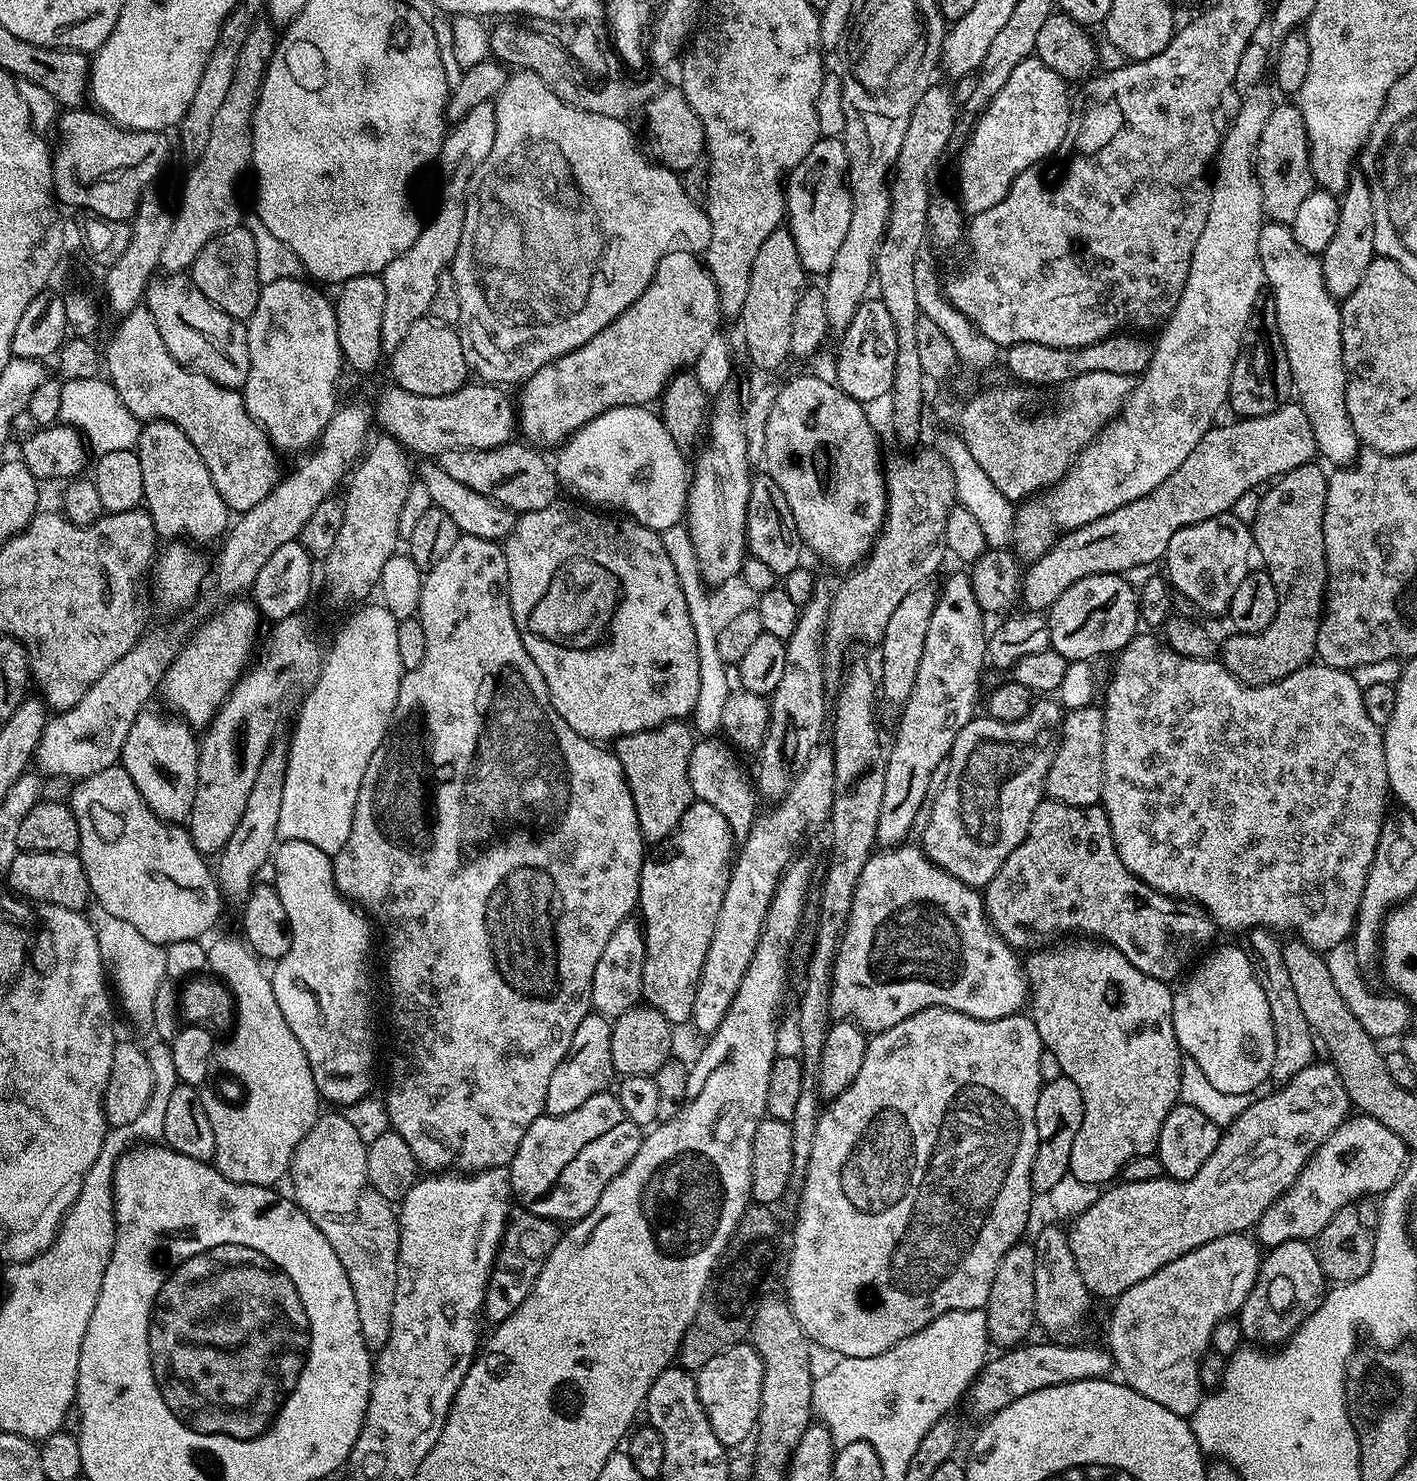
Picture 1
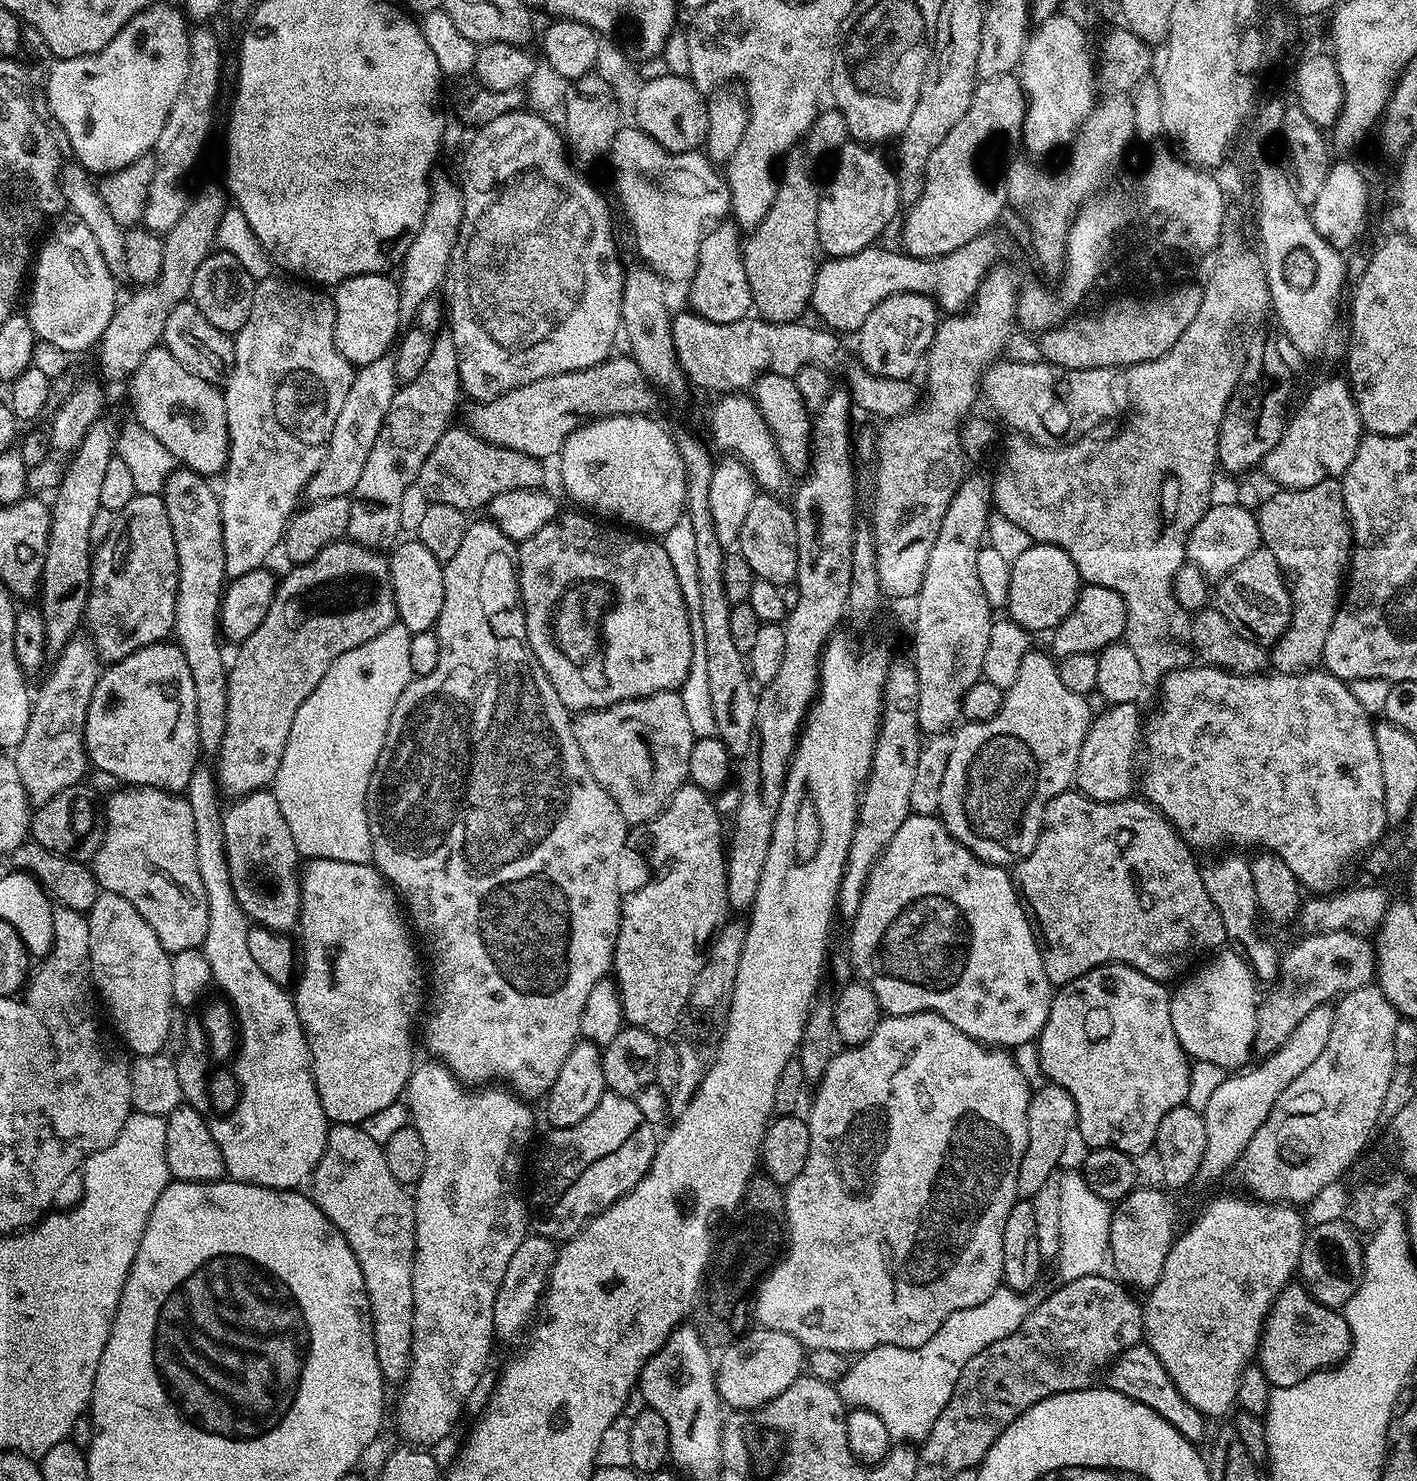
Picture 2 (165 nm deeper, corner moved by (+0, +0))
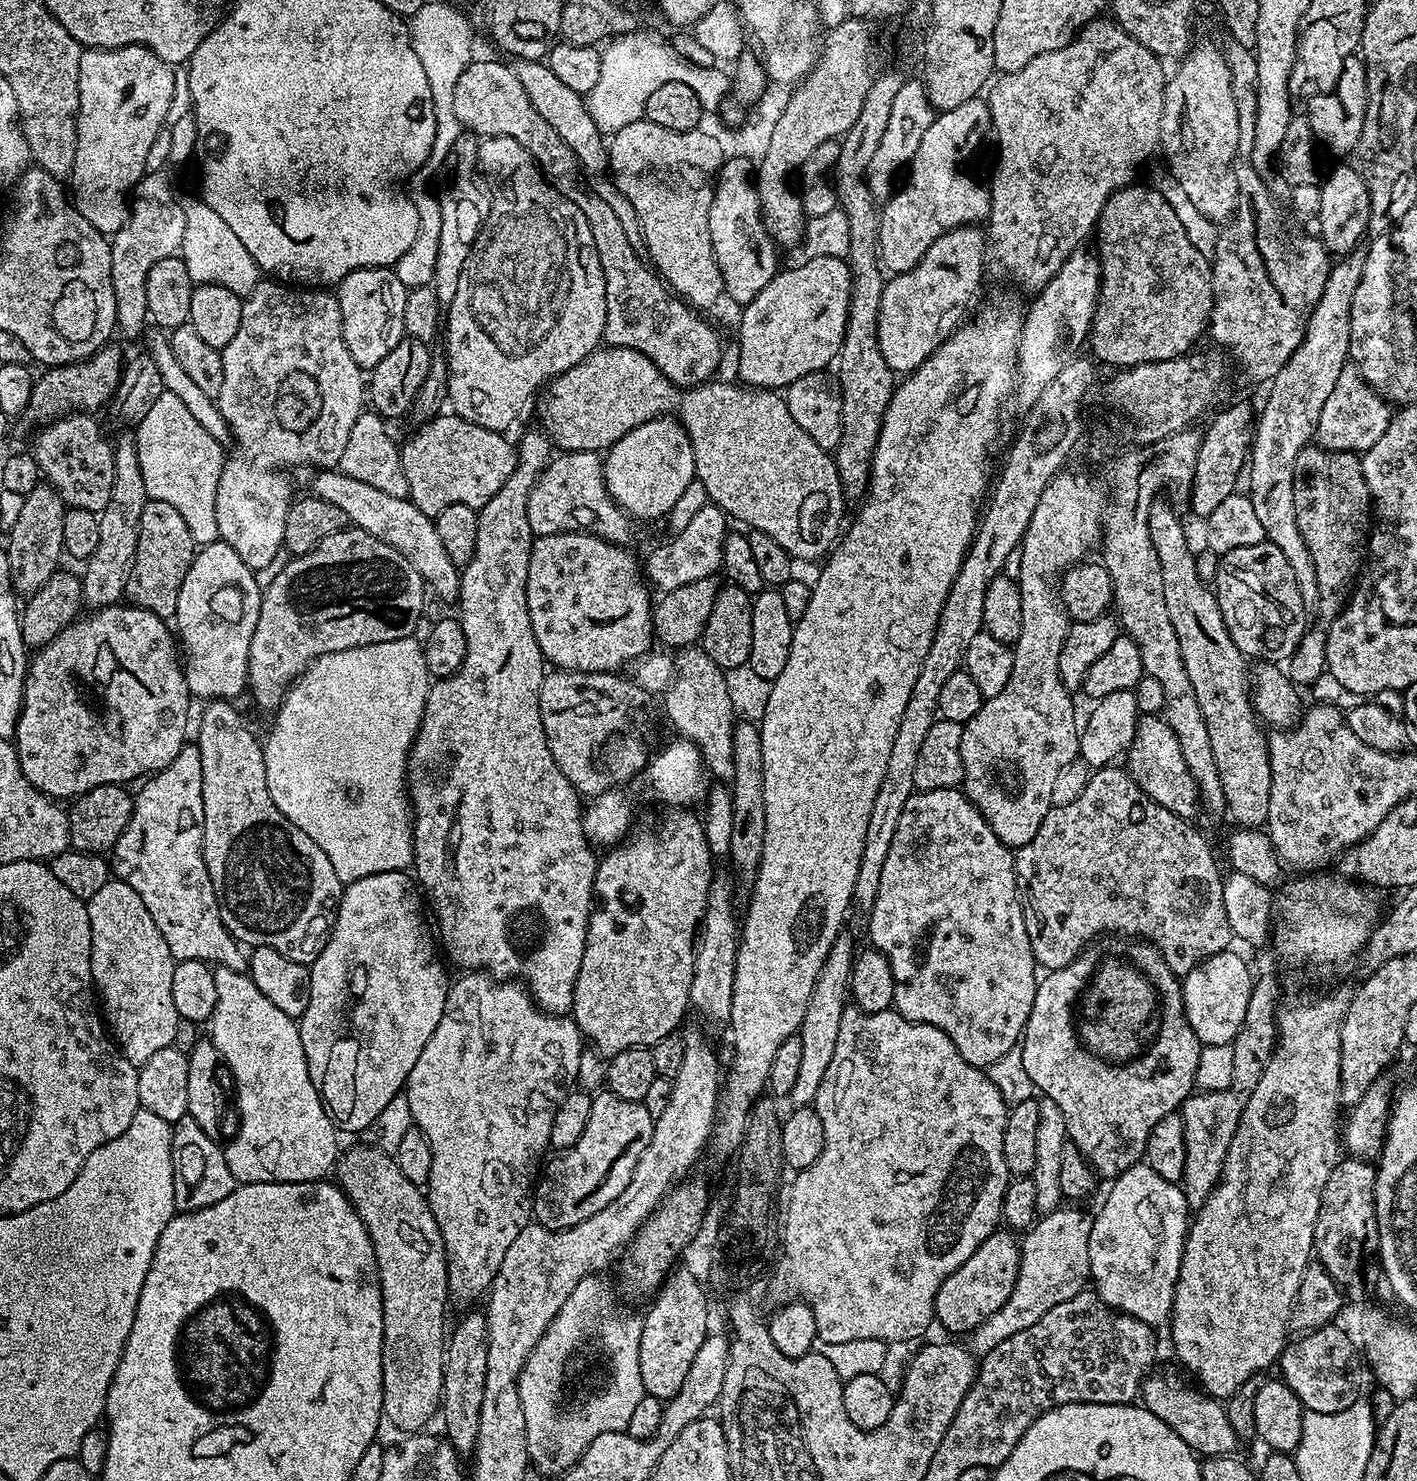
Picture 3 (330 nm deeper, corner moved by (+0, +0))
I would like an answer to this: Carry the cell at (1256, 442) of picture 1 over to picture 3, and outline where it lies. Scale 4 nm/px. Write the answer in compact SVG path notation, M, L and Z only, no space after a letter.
M1347 363L1338 374L1338 383L1334 386L1330 398L1326 398L1326 406L1322 406L1322 418L1318 418L1315 439L1319 447L1329 448L1332 452L1354 452L1363 454L1386 434L1386 426L1390 426L1394 408L1375 388L1362 378L1358 366Z

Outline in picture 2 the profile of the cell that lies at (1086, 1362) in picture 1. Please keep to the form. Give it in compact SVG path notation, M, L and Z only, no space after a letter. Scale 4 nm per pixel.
M1147 1342L1130 1346L1130 1350L1126 1350L1107 1369L1107 1376L1107 1387L1118 1394L1126 1394L1126 1398L1134 1398L1134 1402L1142 1402L1142 1406L1150 1406L1150 1410L1166 1418L1166 1422L1170 1422L1170 1426L1174 1426L1174 1430L1181 1432L1188 1440L1200 1442L1203 1438L1206 1417L1194 1410L1194 1406L1190 1406L1182 1394L1178 1394L1178 1386L1174 1386L1170 1374L1166 1374L1166 1366L1158 1362L1158 1354L1154 1354Z

